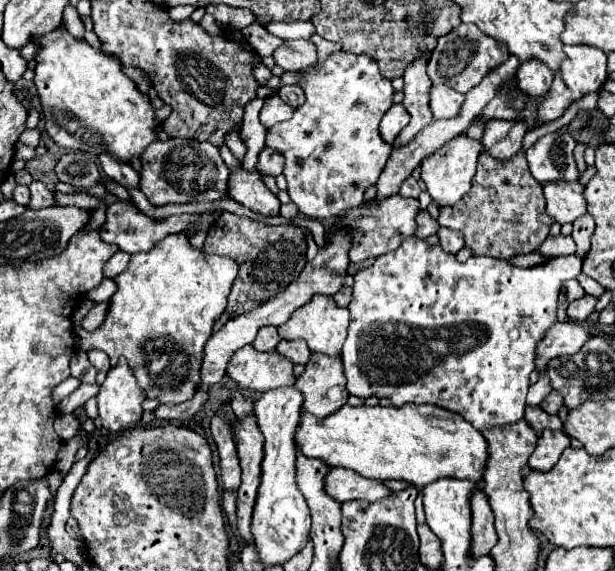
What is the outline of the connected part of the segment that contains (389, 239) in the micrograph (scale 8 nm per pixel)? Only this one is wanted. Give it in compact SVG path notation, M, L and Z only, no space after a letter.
M393 195L385 201L381 201L377 207L361 205L361 209L349 209L337 221L337 225L349 225L355 231L353 247L349 251L351 263L361 263L365 259L379 257L379 255L385 255L389 251L395 251L407 237L411 237L415 233L417 213L419 213L419 201L417 199L405 199L401 195Z

